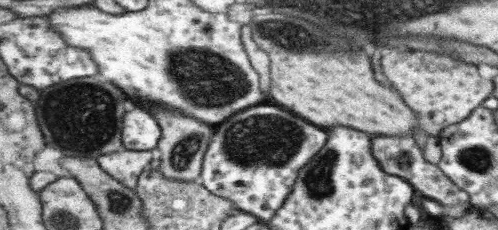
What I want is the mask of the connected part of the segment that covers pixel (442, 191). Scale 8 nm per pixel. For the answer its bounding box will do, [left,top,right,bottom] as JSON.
[372,136,469,205]

